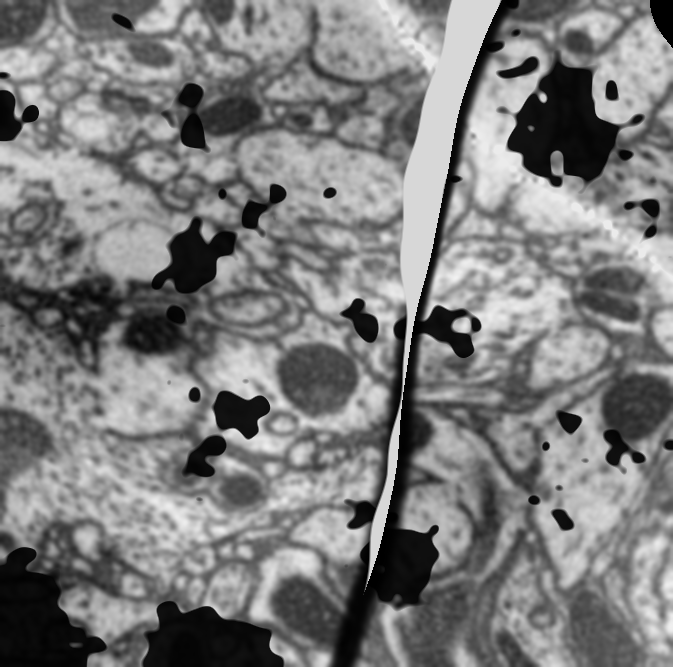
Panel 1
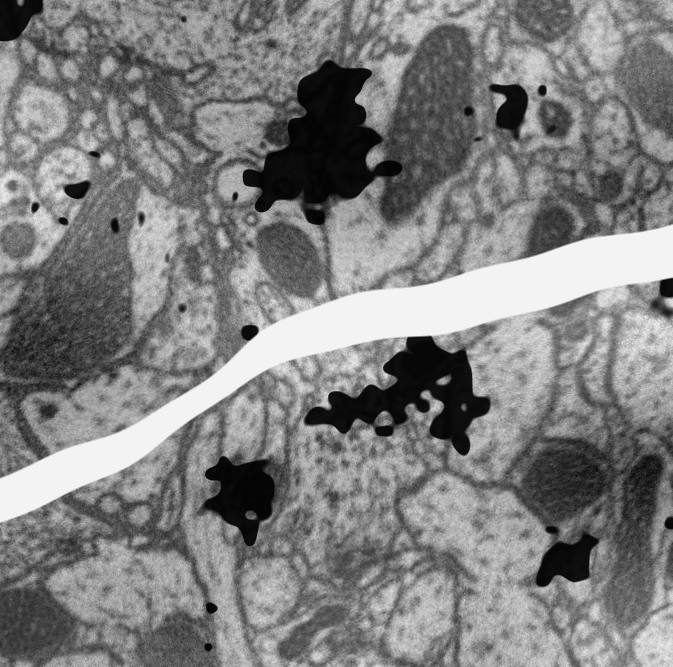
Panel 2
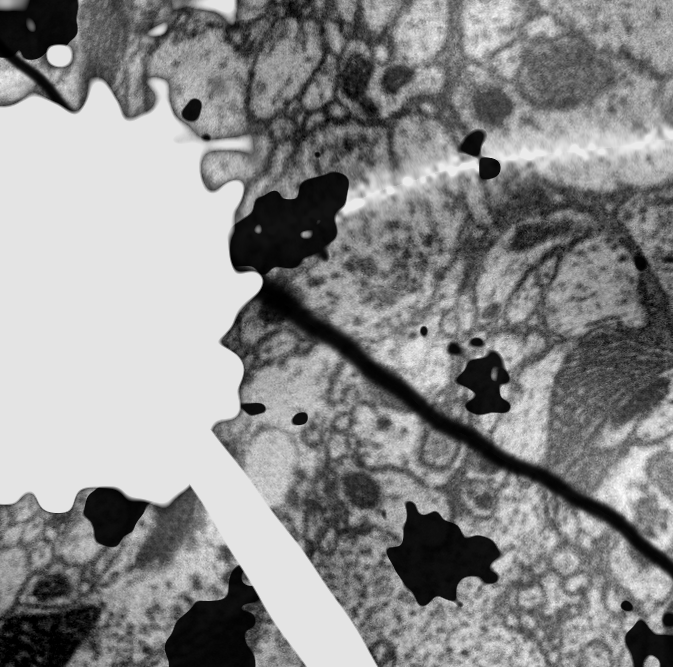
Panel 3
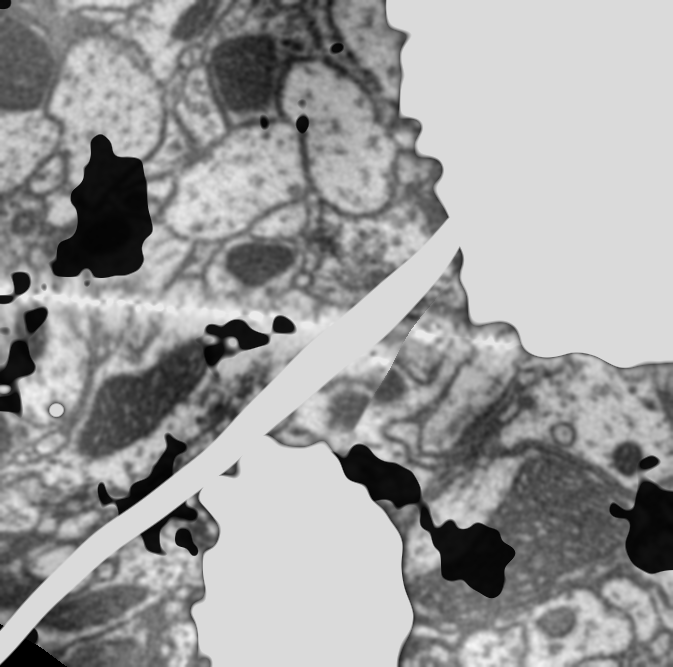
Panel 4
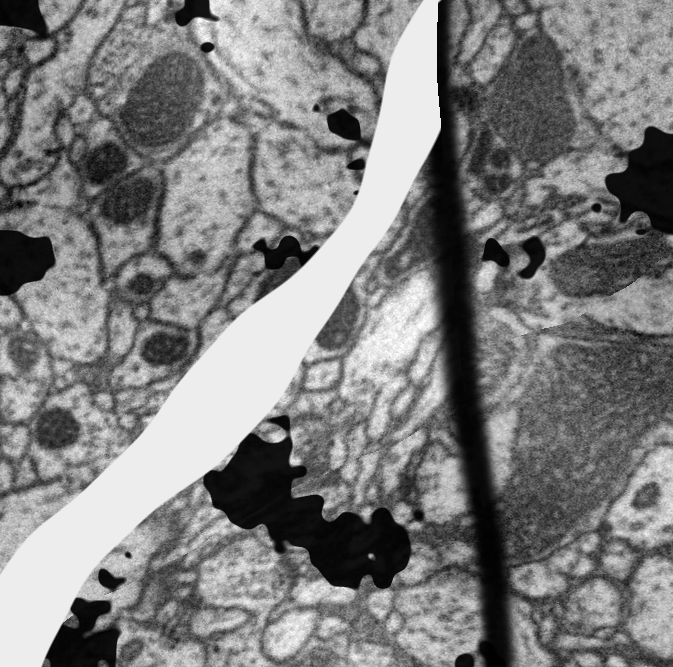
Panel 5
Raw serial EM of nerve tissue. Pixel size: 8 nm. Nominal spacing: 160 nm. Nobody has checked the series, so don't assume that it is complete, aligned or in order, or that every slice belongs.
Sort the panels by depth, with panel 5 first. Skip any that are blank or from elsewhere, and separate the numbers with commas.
5, 4, 2, 3, 1

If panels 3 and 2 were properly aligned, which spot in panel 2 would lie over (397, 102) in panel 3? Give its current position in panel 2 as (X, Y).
(304, 619)

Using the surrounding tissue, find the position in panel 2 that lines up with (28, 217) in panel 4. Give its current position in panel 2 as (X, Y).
(609, 210)

